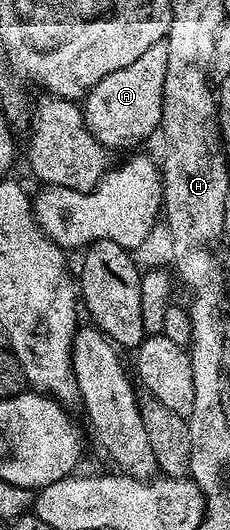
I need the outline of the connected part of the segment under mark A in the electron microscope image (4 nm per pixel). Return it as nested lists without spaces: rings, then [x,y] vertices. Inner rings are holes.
[[[157,66],[154,72],[137,72],[136,67],[115,70],[107,74],[94,88],[84,93],[82,110],[85,124],[89,132],[99,143],[106,146],[113,144],[137,144],[148,138],[152,132],[156,133],[161,126],[161,94],[165,87],[165,69]]]

